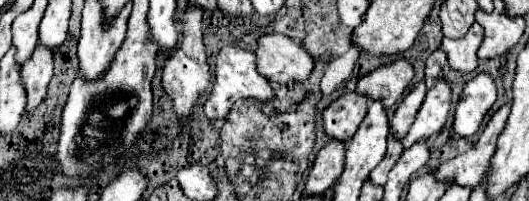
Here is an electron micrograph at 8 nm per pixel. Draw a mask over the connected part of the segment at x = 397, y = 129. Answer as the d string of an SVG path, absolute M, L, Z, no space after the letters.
M417 83L417 87L399 103L397 111L395 111L395 117L391 119L391 135L397 135L397 139L403 139L409 131L409 127L413 125L413 119L423 103L423 97L425 97L425 83Z

